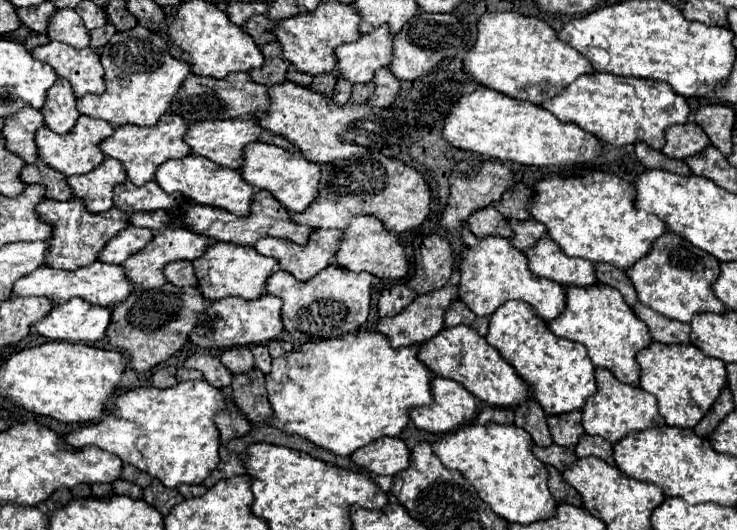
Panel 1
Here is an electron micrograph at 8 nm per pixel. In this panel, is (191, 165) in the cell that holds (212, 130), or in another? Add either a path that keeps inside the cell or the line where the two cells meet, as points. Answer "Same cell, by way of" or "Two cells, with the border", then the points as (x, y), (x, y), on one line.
Two cells, with the border (191, 153), (197, 154), (198, 156), (204, 157), (205, 159), (212, 160), (212, 162), (218, 164), (218, 166), (232, 168), (232, 170), (240, 171)

